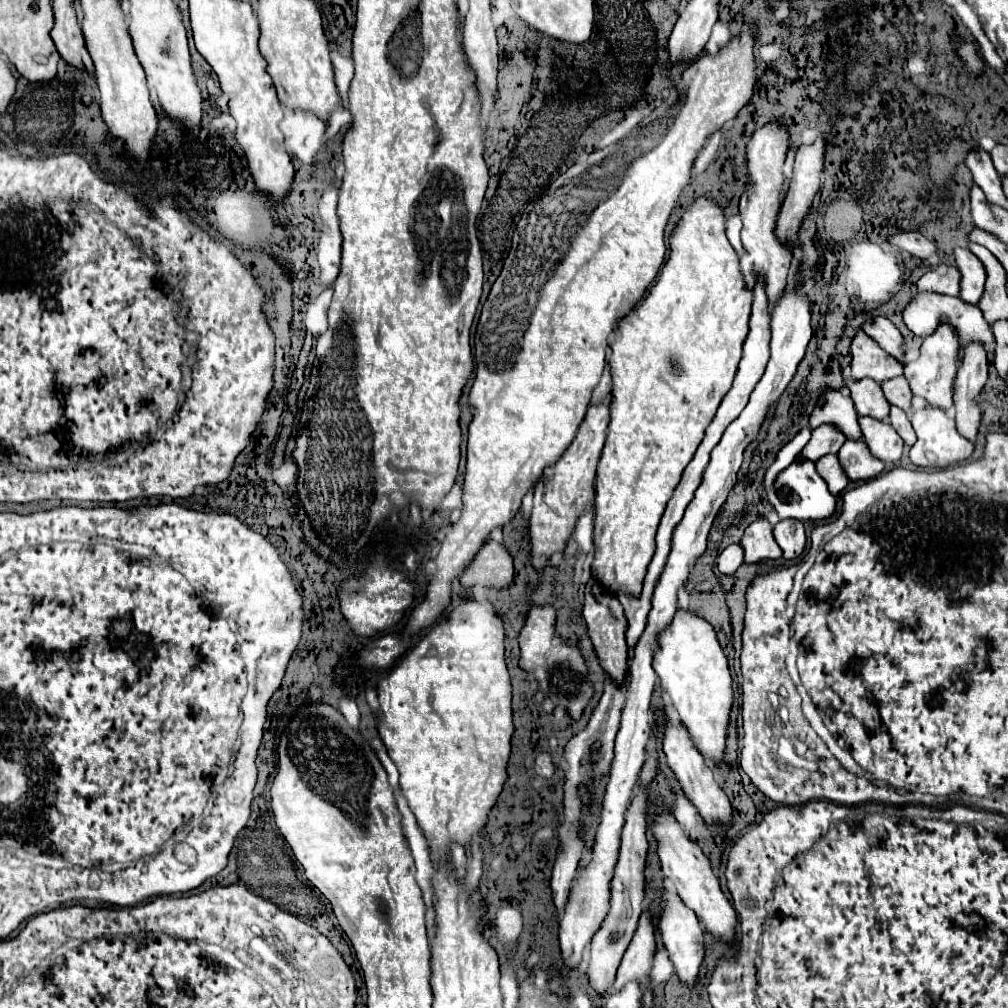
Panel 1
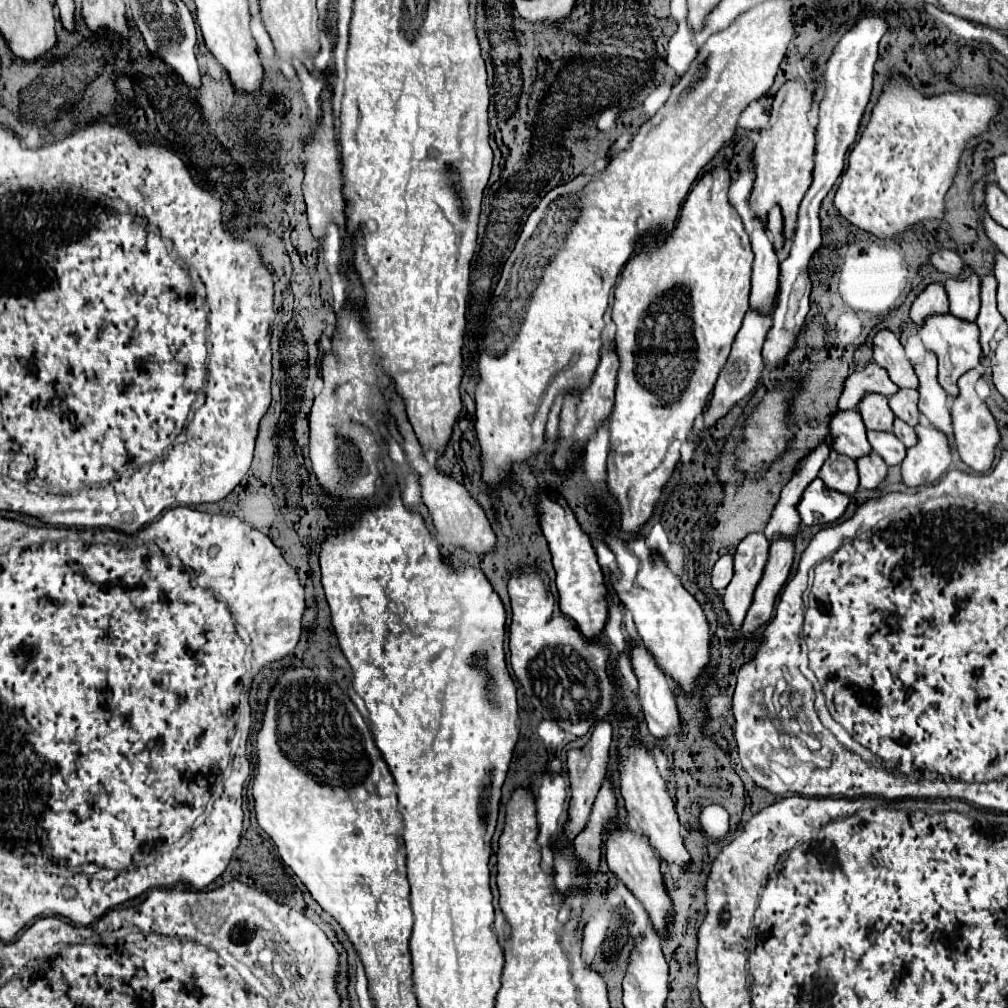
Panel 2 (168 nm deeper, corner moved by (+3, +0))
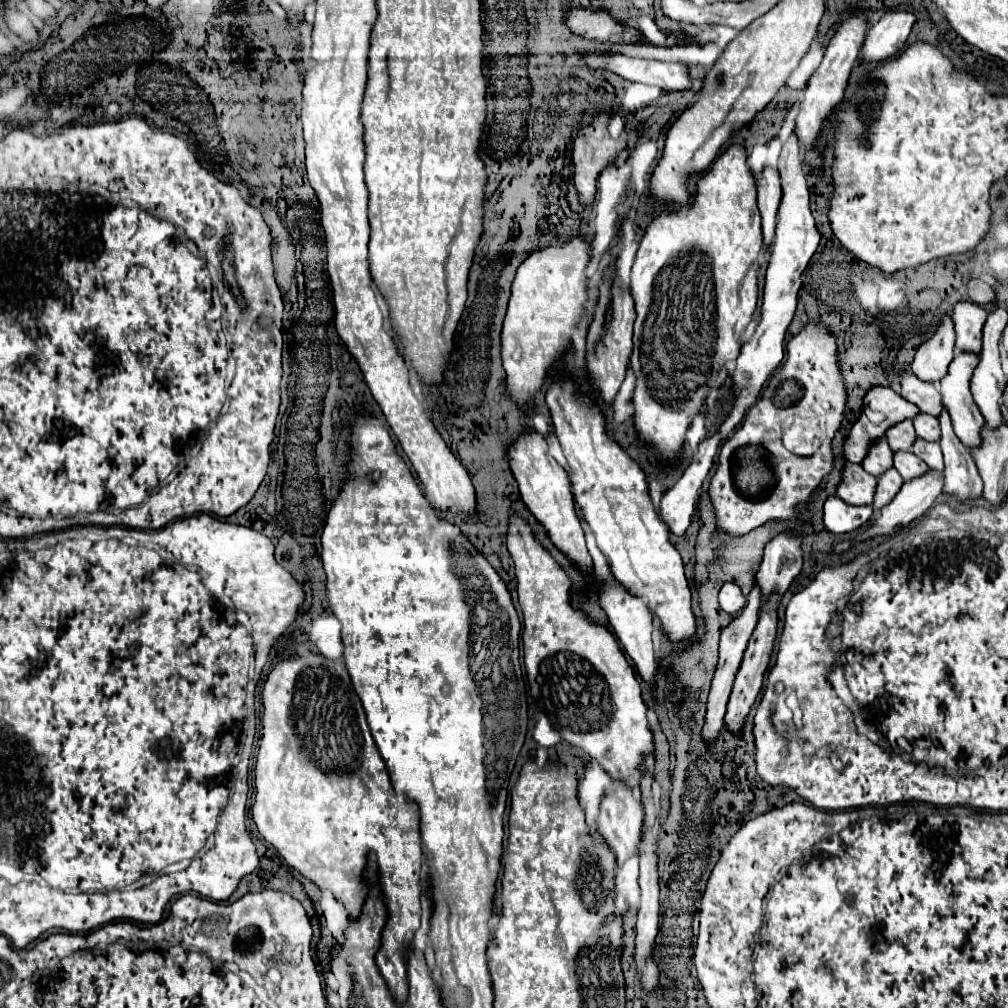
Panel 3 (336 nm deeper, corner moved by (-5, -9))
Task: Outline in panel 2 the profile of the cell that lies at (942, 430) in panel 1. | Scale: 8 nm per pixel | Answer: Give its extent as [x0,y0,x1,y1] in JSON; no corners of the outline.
[900,426,956,488]

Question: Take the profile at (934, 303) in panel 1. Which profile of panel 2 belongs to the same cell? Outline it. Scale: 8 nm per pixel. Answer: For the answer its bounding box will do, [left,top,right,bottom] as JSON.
[918,314,982,398]

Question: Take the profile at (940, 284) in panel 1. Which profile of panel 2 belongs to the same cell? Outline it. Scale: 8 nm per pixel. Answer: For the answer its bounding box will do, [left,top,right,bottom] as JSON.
[910,284,948,328]

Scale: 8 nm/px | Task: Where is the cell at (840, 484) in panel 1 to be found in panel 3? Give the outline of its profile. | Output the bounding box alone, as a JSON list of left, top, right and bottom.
[836,461,876,505]

